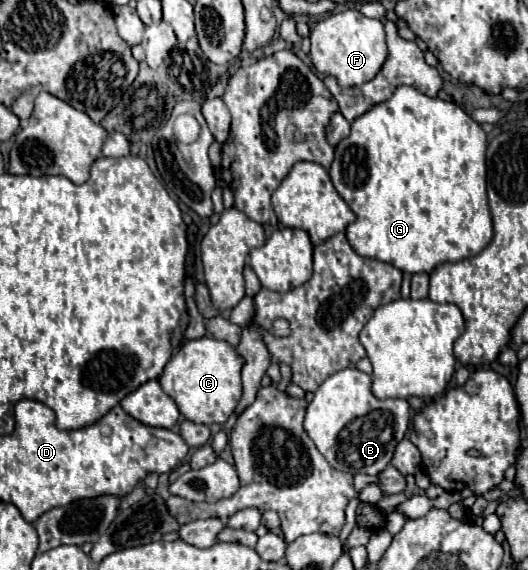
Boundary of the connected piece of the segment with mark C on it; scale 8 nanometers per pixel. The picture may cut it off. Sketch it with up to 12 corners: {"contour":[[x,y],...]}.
{"contour":[[190,339],[162,389],[194,423],[224,423],[242,397],[244,359]]}

